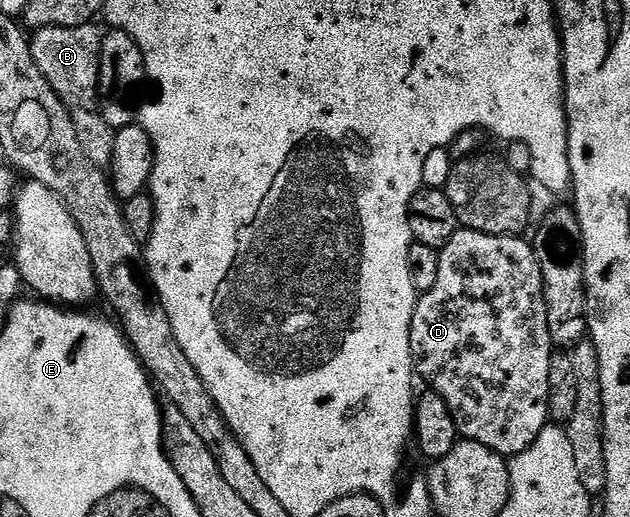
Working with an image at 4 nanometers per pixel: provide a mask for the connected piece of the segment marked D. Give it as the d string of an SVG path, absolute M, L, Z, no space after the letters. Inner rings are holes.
M460 229L439 251L439 271L437 272L437 284L433 288L418 295L411 321L411 355L415 361L415 369L418 377L423 378L430 386L449 404L449 412L455 421L455 427L459 429L460 435L468 442L485 444L493 452L502 454L510 460L515 455L525 452L537 436L549 424L549 368L551 367L551 356L553 347L549 336L549 324L547 323L547 305L545 304L545 292L543 291L543 273L539 258L535 254L534 245L526 242L523 236L493 236L482 234L476 230Z

